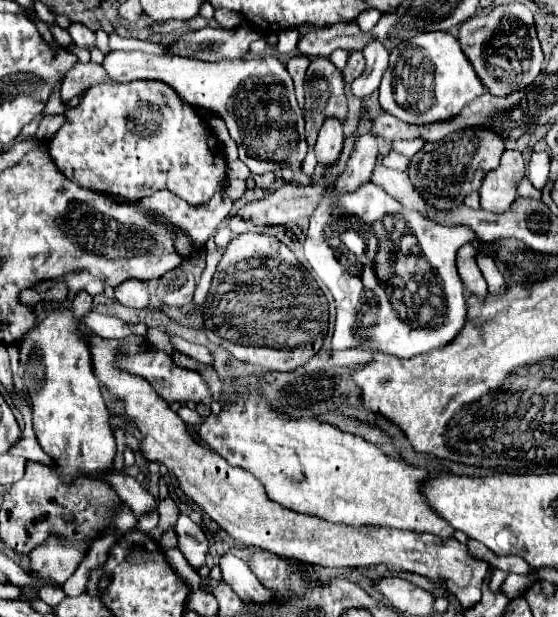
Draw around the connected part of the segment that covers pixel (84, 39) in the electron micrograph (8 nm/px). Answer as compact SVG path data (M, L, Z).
M72 22L68 26L68 34L72 36L72 42L78 44L78 46L82 46L82 48L88 48L88 46L92 46L96 42L94 32L88 26L80 24L80 22Z

